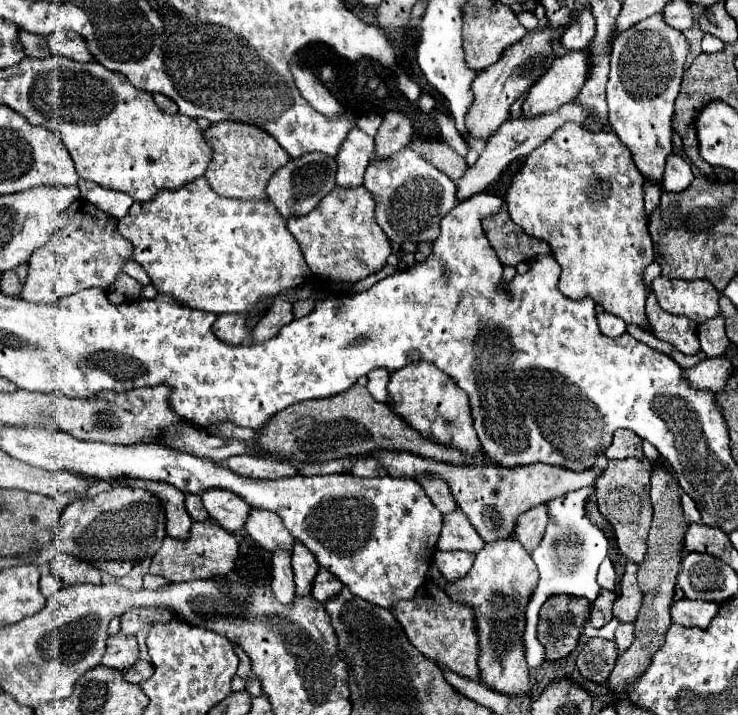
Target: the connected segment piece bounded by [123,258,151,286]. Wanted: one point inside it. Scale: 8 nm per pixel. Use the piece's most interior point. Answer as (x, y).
(131, 267)

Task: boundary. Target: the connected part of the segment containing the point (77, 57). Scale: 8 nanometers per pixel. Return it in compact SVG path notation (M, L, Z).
M55 32L51 36L47 36L49 48L53 54L57 56L65 56L71 58L75 62L91 62L91 52L87 50L87 44L83 38L79 38L79 34L75 32Z

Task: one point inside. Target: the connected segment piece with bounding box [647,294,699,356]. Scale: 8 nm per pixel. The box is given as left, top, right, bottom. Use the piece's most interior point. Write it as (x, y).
(680, 332)

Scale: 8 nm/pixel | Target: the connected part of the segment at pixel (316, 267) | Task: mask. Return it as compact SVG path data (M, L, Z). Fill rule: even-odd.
M363 186L355 190L333 188L313 212L303 218L291 218L287 230L295 236L309 270L325 280L357 282L379 272L393 252L387 236L375 222L375 200Z

